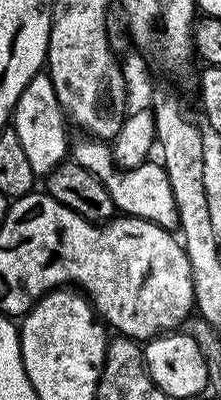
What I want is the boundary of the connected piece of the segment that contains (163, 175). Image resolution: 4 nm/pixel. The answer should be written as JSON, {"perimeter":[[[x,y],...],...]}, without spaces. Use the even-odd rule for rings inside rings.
{"perimeter":[[[83,136],[80,142],[72,141],[69,146],[70,157],[81,168],[89,168],[93,176],[105,184],[109,196],[113,200],[116,211],[132,218],[144,218],[157,224],[162,230],[174,231],[179,225],[177,203],[173,201],[173,192],[169,188],[169,176],[162,164],[155,160],[148,160],[132,170],[120,170],[113,161],[113,150],[106,141]]]}

